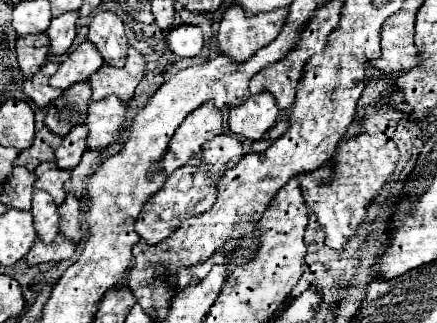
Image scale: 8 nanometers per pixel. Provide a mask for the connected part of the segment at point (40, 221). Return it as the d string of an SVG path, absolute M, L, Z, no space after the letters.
M34 191L32 215L38 237L44 243L54 241L54 237L58 235L58 207L54 205L52 197L46 191Z

